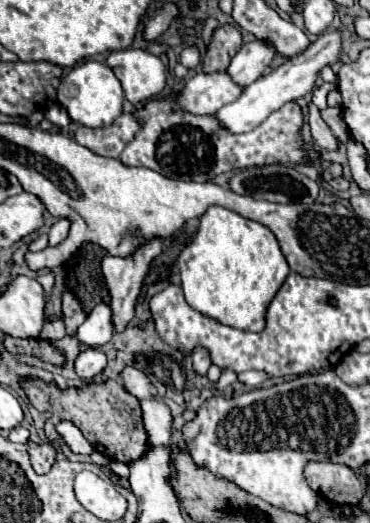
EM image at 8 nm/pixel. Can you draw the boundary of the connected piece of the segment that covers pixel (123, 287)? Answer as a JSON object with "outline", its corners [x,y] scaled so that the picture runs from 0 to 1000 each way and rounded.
{"outline":[[[414,457],[408,465],[397,465],[392,472],[381,472],[370,480],[370,488],[349,491],[349,495],[316,495],[316,491],[300,491],[300,488],[284,488],[278,495],[278,530],[284,530],[284,545],[289,545],[289,556],[295,556],[295,587],[305,595],[305,606],[300,606],[300,618],[305,618],[305,629],[311,637],[327,637],[338,633],[338,625],[349,621],[349,614],[359,610],[365,602],[365,583],[370,583],[370,568],[381,560],[381,549],[386,549],[386,533],[403,518],[403,503],[435,484],[441,476],[441,461],[430,457]]]}

